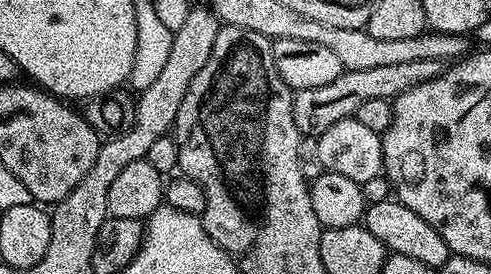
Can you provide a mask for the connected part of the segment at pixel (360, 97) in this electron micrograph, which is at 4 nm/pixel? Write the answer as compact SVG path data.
M414 59L407 63L390 63L383 67L374 67L370 71L343 70L334 83L326 83L322 87L299 89L293 94L292 106L294 119L303 136L319 137L322 131L334 127L338 119L355 117L358 107L369 99L386 99L392 101L398 95L410 91L410 87L418 87L418 83L426 83L434 79L446 68L445 62L434 59Z

